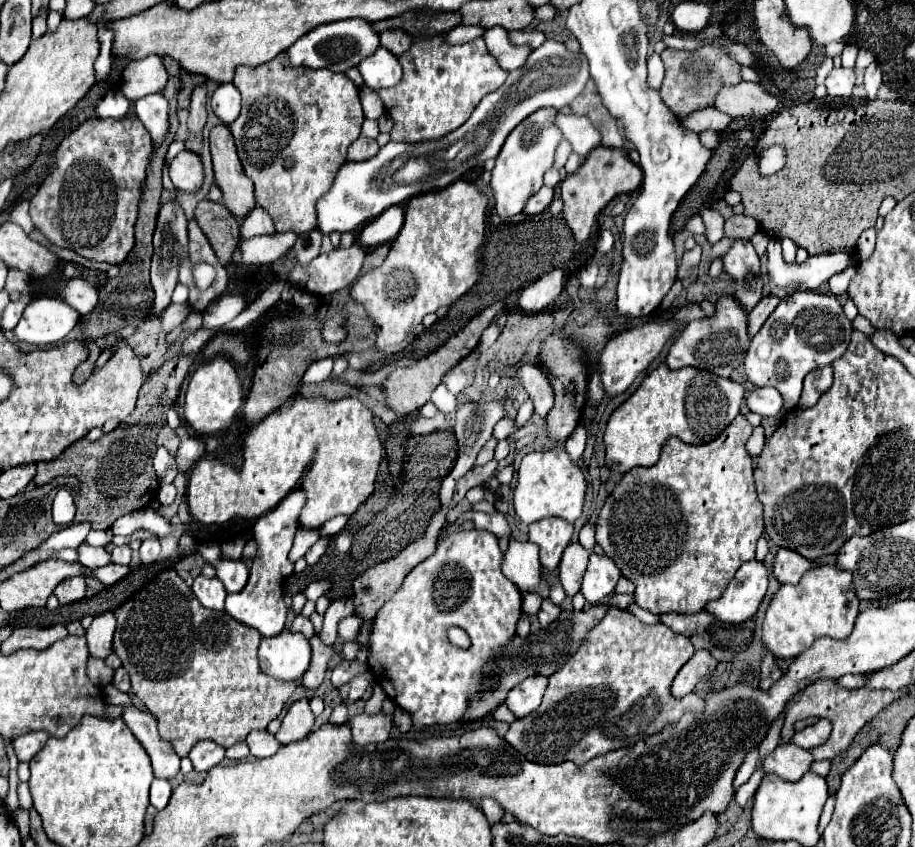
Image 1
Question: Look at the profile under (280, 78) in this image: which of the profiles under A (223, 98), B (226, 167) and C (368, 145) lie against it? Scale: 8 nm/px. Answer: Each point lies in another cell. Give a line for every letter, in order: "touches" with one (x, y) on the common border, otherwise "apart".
A: touches (241, 102)
B: touches (242, 165)
C: touches (350, 145)

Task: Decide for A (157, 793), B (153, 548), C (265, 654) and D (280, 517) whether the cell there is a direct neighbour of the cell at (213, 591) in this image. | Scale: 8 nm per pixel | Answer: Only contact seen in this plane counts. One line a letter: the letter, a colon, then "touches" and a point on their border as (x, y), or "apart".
A: apart
B: apart
C: apart
D: touches (224, 601)

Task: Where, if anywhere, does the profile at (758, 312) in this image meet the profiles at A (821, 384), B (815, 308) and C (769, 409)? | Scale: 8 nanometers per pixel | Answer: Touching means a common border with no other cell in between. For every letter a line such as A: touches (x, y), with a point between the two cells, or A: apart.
A: apart
B: touches (767, 318)
C: apart

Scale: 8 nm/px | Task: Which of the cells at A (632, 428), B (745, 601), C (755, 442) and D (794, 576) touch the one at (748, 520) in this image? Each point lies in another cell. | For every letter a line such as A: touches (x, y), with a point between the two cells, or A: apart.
A: touches (684, 442)
B: touches (727, 584)
C: touches (746, 445)
D: apart

